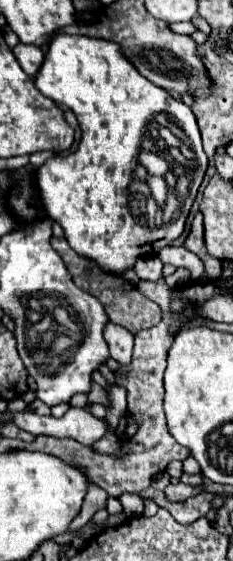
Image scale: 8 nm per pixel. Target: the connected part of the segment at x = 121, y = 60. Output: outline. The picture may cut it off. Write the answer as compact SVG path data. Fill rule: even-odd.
M56 34L44 52L44 62L34 84L50 100L68 106L76 114L82 131L74 152L48 158L36 174L42 202L50 218L64 228L68 244L112 274L132 268L138 256L152 256L164 246L170 246L182 234L186 220L172 220L160 228L138 224L128 208L128 188L138 162L144 126L158 112L166 112L186 132L196 154L198 166L189 186L189 195L194 195L195 200L208 168L208 158L202 150L200 130L190 106L174 100L148 78L142 78L116 42L90 36Z

